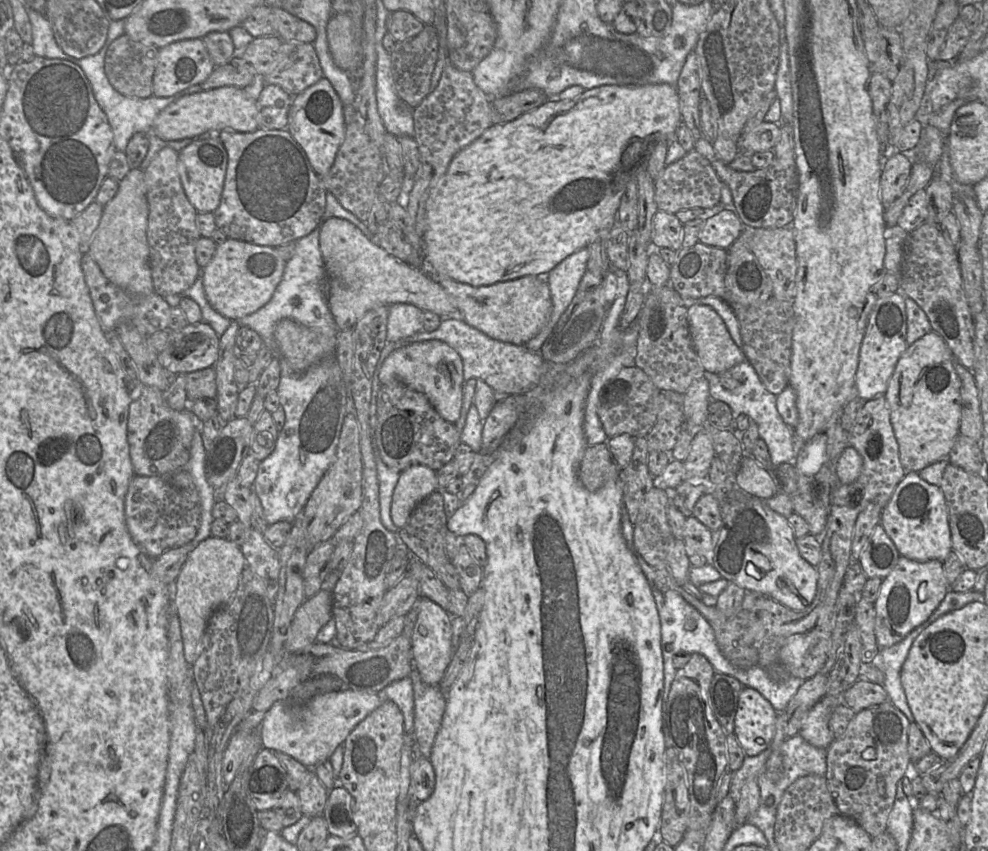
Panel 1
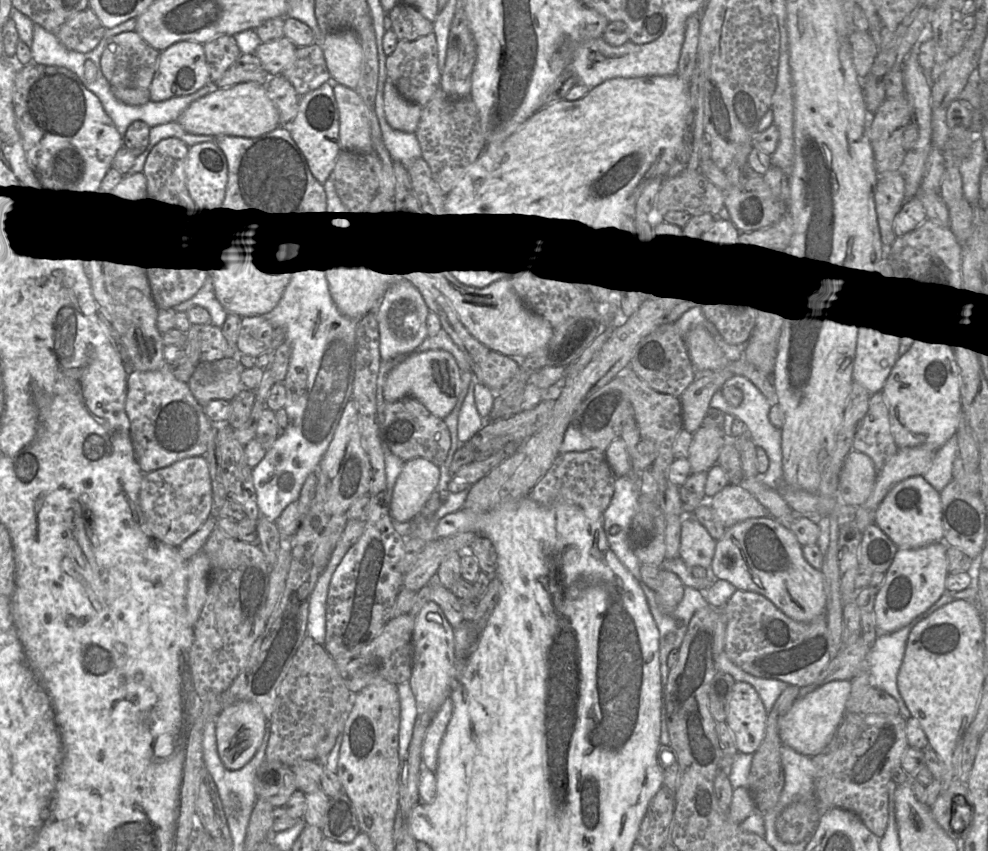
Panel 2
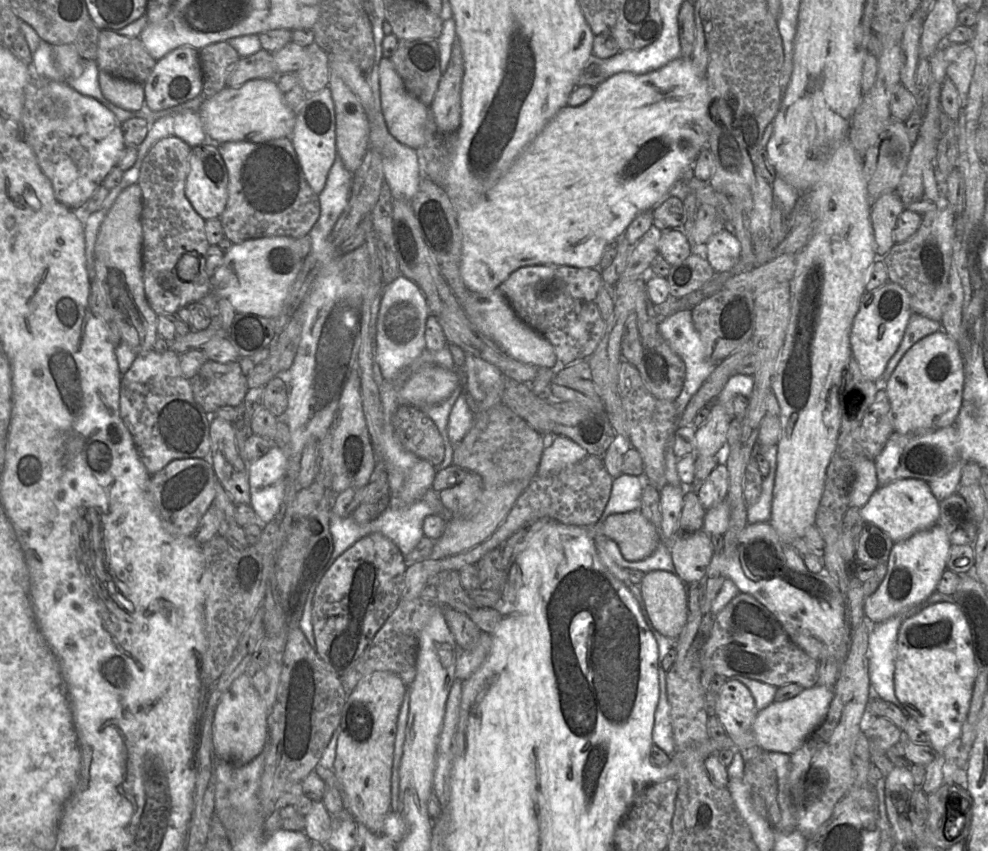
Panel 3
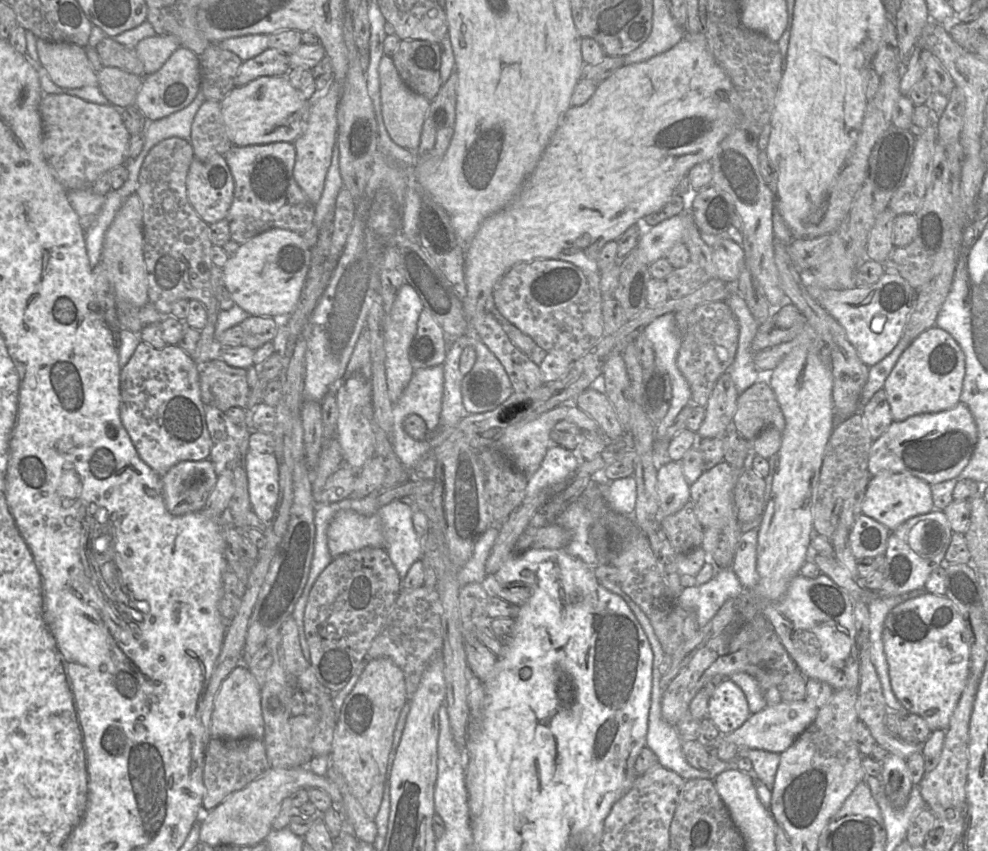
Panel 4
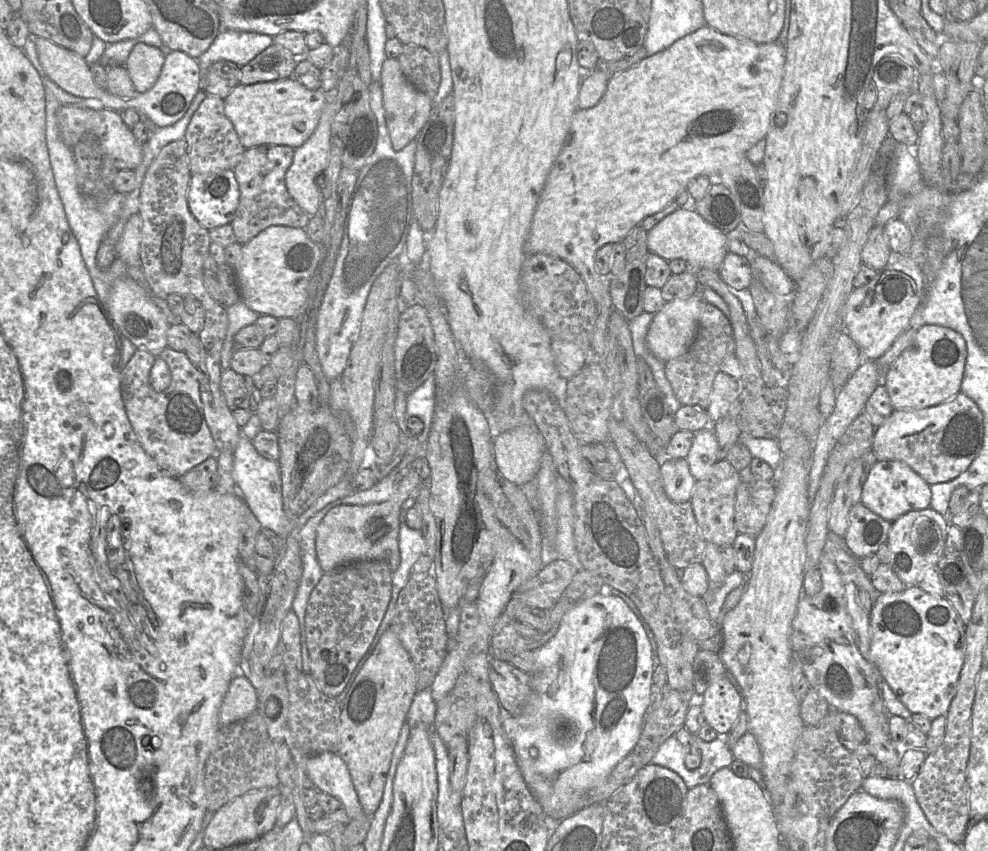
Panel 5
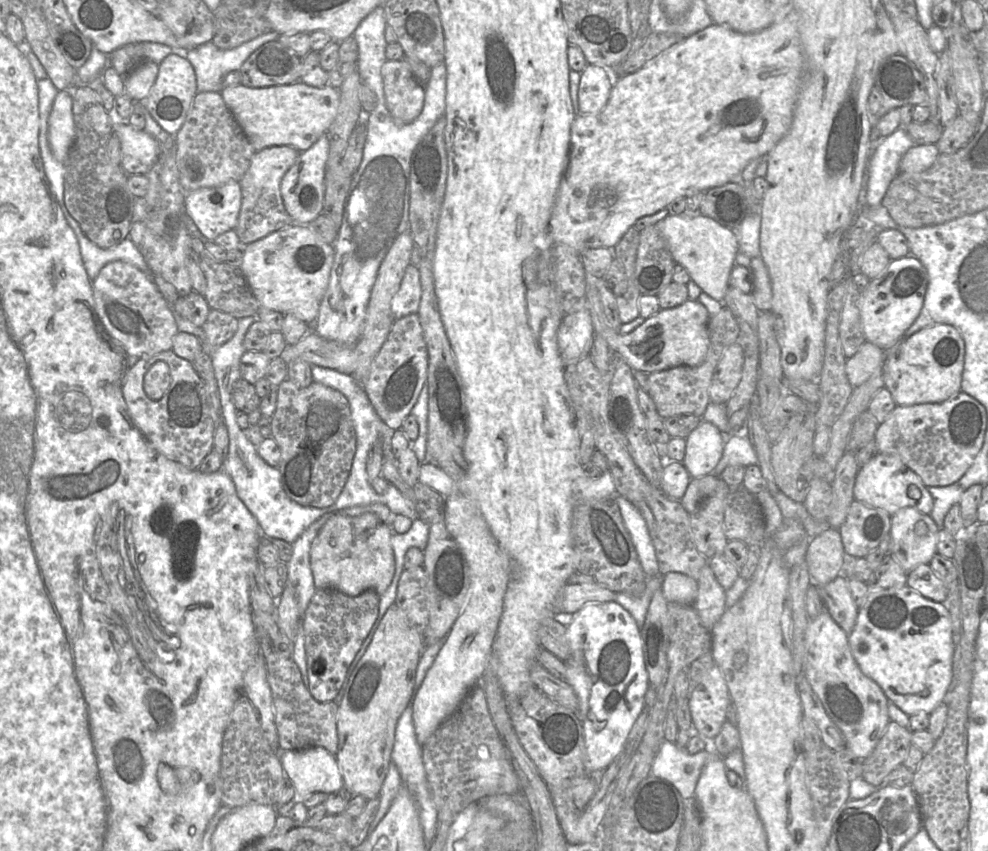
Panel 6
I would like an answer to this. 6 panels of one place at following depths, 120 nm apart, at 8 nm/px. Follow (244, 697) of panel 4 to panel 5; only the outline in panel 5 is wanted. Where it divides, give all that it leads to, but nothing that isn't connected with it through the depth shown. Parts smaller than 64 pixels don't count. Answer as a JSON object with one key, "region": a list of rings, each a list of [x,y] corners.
{"region":[[[237,672],[230,681],[221,702],[218,721],[219,725],[230,724],[242,720],[258,708],[258,695],[251,682]]]}

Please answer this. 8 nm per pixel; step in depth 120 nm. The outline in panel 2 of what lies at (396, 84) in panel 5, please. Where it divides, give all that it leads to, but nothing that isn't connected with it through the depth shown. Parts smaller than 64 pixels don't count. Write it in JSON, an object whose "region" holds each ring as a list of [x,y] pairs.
{"region":[[[390,79],[384,85],[384,111],[388,124],[402,132],[415,133],[421,106],[406,100]]]}

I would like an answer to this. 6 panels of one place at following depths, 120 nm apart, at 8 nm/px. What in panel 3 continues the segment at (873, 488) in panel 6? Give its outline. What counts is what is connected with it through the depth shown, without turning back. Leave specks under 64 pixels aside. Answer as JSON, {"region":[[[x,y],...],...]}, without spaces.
{"region":[[[909,478],[879,486],[868,502],[859,508],[859,512],[865,522],[877,526],[896,543],[937,525],[940,518],[940,502],[926,481]]]}

